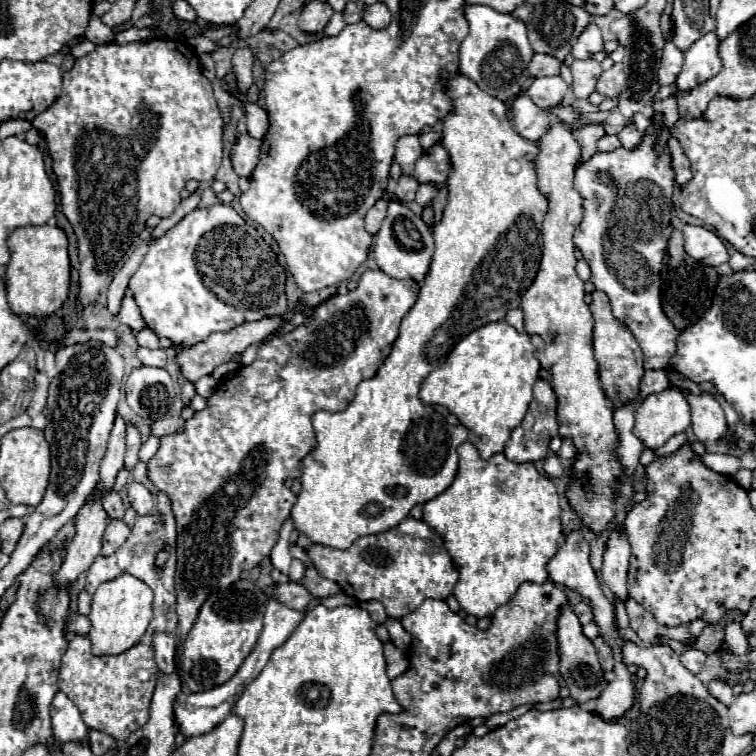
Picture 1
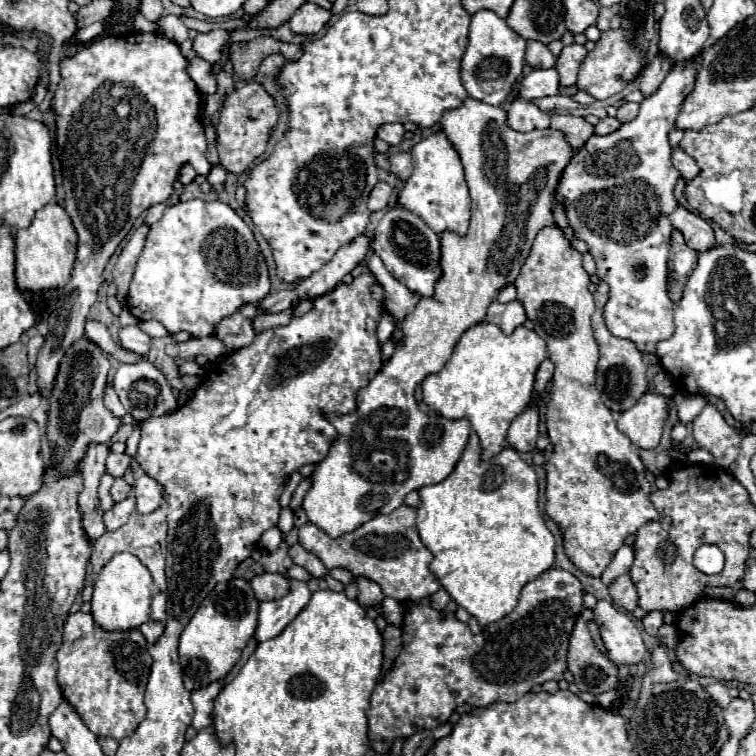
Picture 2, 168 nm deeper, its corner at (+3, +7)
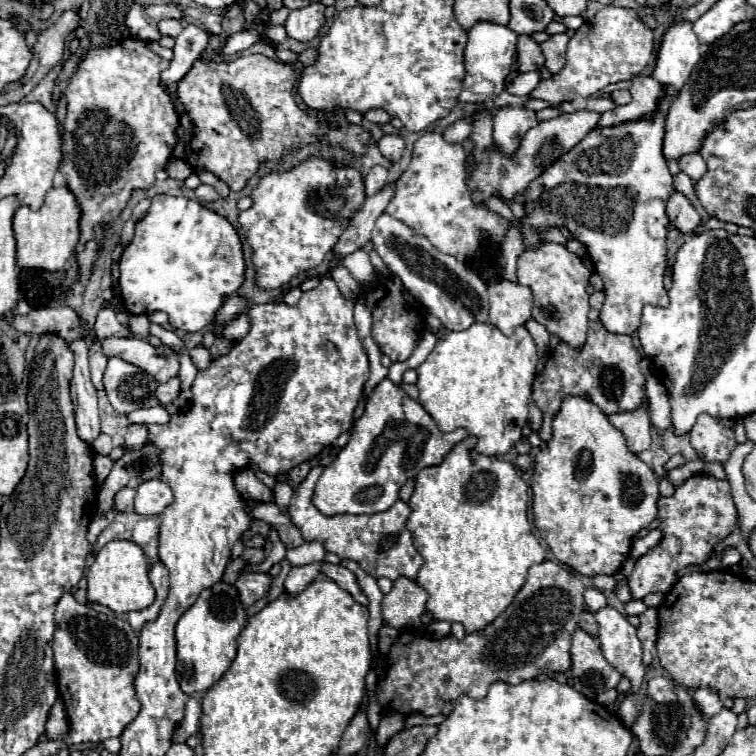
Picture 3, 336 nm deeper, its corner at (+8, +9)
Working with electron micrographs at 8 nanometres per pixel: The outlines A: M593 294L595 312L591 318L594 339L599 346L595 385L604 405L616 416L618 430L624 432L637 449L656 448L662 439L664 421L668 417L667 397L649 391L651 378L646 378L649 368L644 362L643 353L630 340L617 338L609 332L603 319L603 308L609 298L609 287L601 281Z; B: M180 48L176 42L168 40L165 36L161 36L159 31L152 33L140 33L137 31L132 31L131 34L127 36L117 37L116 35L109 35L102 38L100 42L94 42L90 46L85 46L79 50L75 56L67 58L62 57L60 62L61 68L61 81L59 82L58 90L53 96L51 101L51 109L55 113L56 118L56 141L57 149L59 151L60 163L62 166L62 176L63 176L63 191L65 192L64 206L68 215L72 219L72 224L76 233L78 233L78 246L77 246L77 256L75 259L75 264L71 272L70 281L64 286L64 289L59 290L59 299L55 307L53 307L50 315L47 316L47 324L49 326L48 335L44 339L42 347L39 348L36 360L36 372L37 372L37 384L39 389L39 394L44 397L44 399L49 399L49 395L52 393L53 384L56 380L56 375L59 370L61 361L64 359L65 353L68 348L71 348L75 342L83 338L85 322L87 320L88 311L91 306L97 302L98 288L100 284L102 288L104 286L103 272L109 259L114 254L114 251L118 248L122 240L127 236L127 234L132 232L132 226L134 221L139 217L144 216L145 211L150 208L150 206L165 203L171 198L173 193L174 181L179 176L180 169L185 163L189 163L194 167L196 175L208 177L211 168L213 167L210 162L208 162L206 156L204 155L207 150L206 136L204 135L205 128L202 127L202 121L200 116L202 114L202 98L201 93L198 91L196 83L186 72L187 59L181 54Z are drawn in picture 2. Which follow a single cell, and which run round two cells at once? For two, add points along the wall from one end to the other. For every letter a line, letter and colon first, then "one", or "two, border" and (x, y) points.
A: two, border (648, 391), (634, 405), (616, 414)
B: one

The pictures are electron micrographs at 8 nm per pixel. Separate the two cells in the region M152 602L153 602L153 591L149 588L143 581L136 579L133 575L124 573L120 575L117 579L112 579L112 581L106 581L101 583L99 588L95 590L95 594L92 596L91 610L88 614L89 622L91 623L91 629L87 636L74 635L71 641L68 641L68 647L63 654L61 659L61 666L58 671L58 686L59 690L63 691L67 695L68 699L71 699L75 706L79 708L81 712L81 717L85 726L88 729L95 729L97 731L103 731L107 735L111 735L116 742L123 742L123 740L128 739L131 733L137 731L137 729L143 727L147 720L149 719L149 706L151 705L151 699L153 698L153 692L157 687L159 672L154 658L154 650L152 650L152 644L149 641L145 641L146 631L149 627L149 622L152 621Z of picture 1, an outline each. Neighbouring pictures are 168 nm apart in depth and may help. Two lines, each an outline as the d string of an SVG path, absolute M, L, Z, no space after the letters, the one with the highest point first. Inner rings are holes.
M124 573L117 579L101 583L92 596L88 614L91 629L87 634L95 656L121 655L145 640L149 622L152 621L153 591L143 581Z
M74 636L61 659L59 690L79 708L88 729L103 731L116 742L123 742L149 719L149 706L159 678L152 644L141 640L121 655L99 657L92 653L87 636Z

